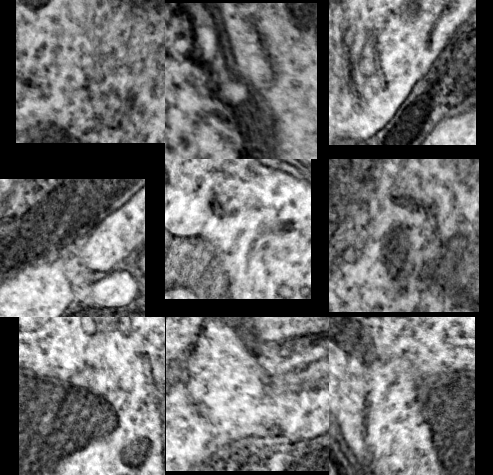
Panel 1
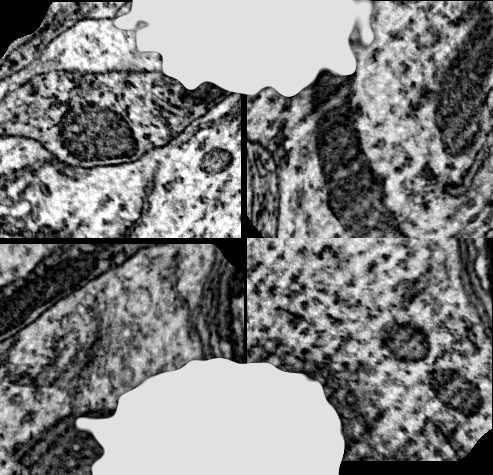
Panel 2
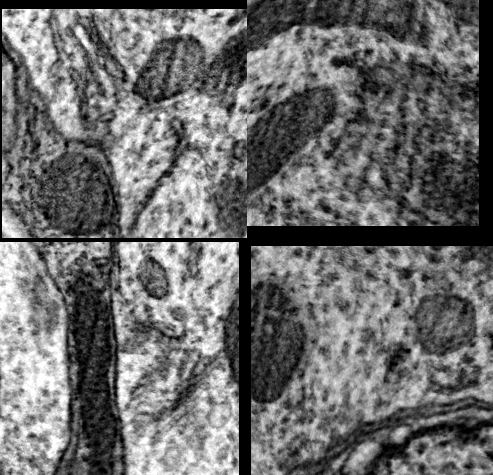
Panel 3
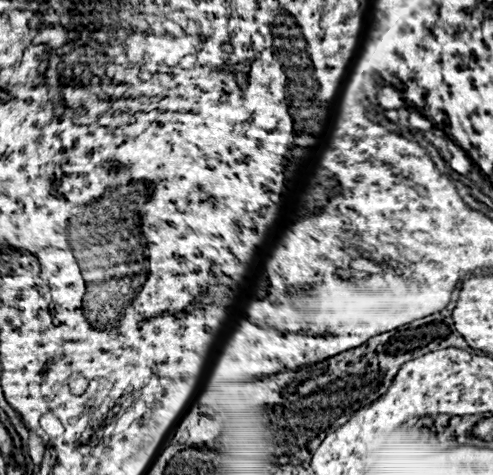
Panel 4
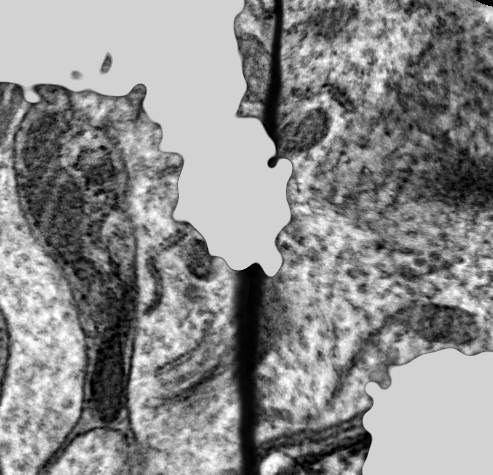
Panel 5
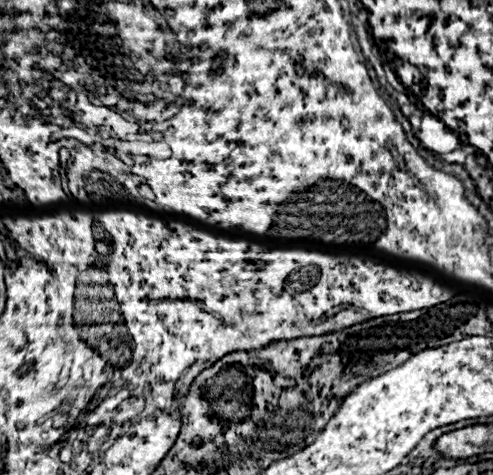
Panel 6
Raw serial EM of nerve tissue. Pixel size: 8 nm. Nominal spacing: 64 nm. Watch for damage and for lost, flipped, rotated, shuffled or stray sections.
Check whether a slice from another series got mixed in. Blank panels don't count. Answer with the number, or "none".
none

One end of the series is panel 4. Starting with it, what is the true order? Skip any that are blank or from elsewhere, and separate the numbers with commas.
4, 1, 5, 6, 2, 3

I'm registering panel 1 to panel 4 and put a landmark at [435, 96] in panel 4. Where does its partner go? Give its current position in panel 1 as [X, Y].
[179, 45]

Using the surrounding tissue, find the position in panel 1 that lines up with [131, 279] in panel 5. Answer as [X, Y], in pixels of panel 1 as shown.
[457, 31]

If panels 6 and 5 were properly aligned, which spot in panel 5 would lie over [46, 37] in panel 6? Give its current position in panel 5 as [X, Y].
[474, 165]

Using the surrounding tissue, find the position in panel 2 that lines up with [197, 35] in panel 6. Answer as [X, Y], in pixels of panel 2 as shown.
[377, 397]

